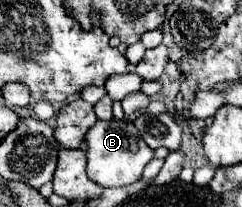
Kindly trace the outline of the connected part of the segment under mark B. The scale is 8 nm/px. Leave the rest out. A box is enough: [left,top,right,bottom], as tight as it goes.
[86,119,154,187]

